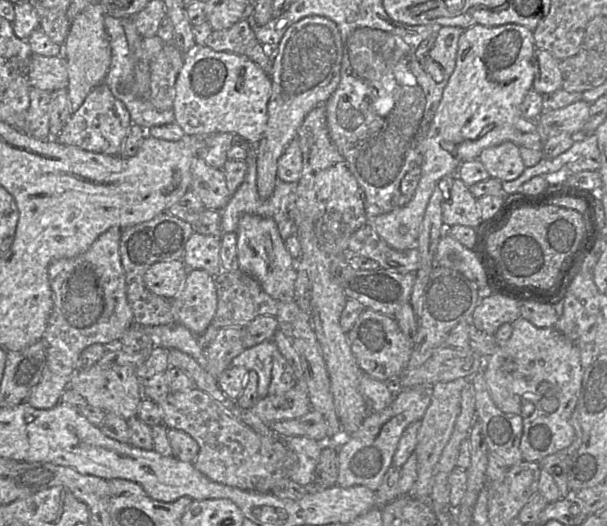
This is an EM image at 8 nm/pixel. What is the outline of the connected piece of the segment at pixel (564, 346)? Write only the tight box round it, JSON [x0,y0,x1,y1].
[484,319,584,463]

